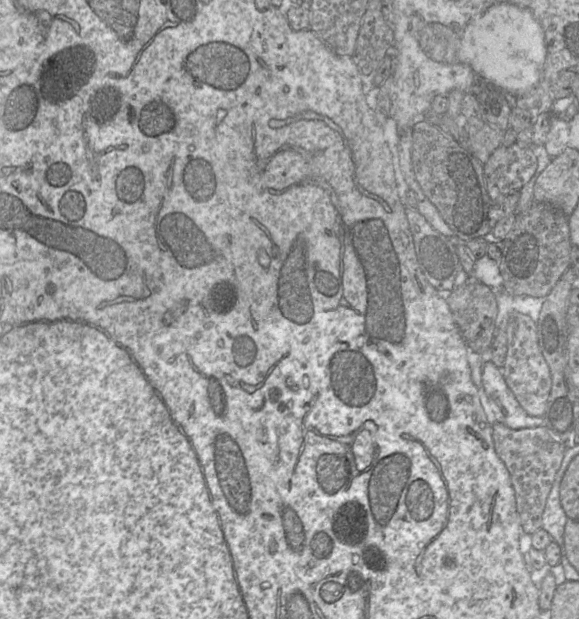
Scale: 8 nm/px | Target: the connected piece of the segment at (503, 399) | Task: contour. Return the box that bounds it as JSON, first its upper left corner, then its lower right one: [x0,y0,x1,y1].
[482,361,544,429]

